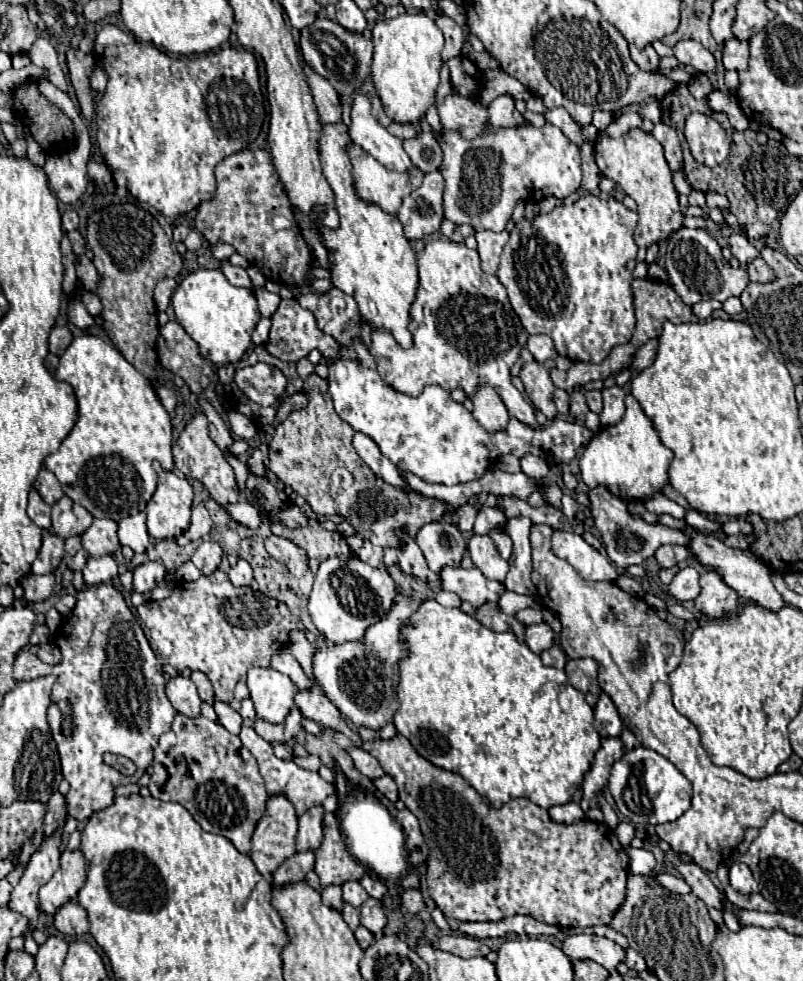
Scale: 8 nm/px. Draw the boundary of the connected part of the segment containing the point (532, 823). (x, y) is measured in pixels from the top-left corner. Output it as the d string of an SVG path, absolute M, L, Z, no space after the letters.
M312 687L296 691L294 703L304 717L362 743L362 749L372 753L380 761L382 769L394 777L400 801L404 801L404 805L420 819L424 839L430 847L426 875L428 891L446 917L456 921L500 921L510 915L530 915L536 921L556 927L594 927L608 925L612 921L626 897L628 855L610 827L588 819L572 825L554 823L548 811L534 805L530 799L512 799L504 807L494 809L460 775L444 771L420 757L406 737L396 735L388 741L376 739L372 743L364 743L360 735L340 719L338 707L330 703L320 689Z

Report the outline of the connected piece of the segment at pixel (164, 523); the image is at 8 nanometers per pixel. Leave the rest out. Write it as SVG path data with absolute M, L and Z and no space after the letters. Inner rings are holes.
M158 469L158 487L146 505L148 533L154 539L174 539L190 527L192 485L172 473Z

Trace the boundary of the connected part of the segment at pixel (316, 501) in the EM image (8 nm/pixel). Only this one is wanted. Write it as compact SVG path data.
M316 373L304 379L302 393L308 397L306 409L288 415L276 427L270 441L270 471L278 475L284 485L290 485L306 499L312 511L320 515L340 515L348 521L362 539L380 547L400 547L398 531L416 535L426 523L442 521L448 505L436 497L420 495L408 487L382 487L372 469L356 455L352 447L354 429L344 423L332 405L328 381Z

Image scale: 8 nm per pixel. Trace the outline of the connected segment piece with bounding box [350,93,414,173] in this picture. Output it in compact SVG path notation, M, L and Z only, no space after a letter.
M358 93L352 105L352 123L350 123L350 139L360 145L366 153L370 153L378 163L392 171L410 171L414 165L406 155L402 141L392 137L370 113L372 105L364 93Z

